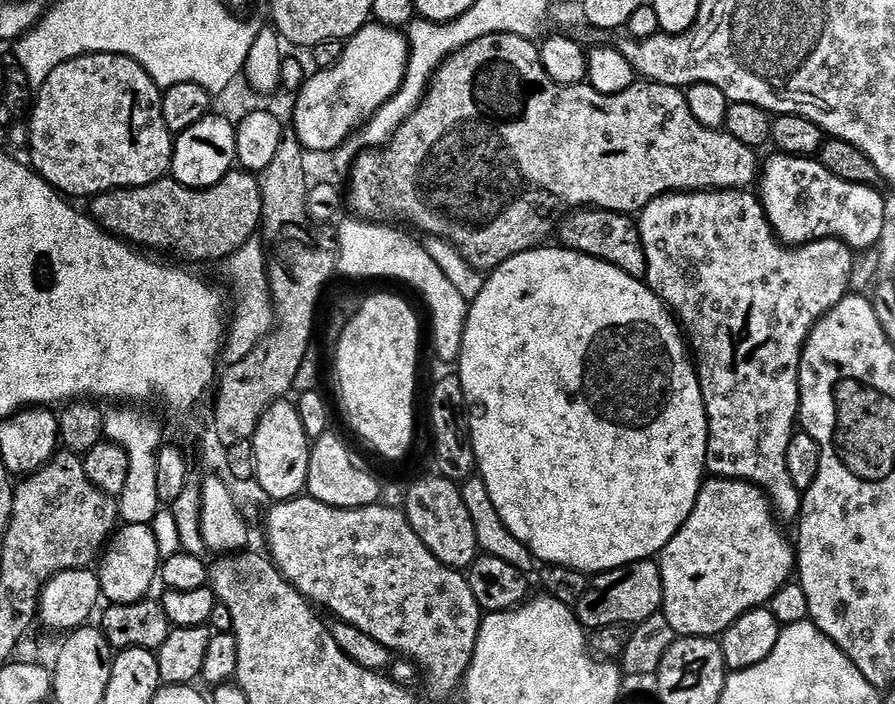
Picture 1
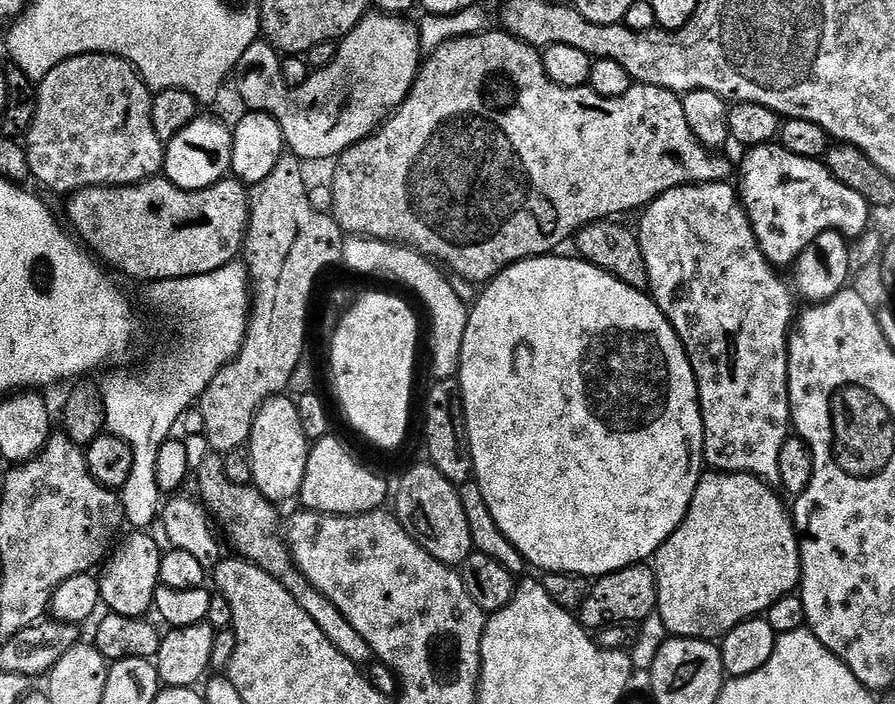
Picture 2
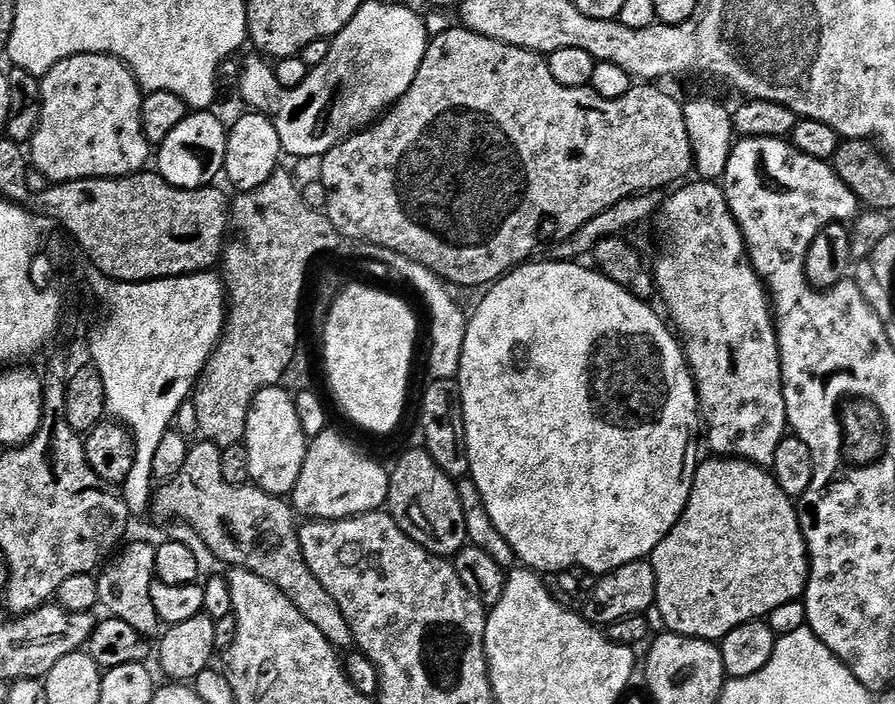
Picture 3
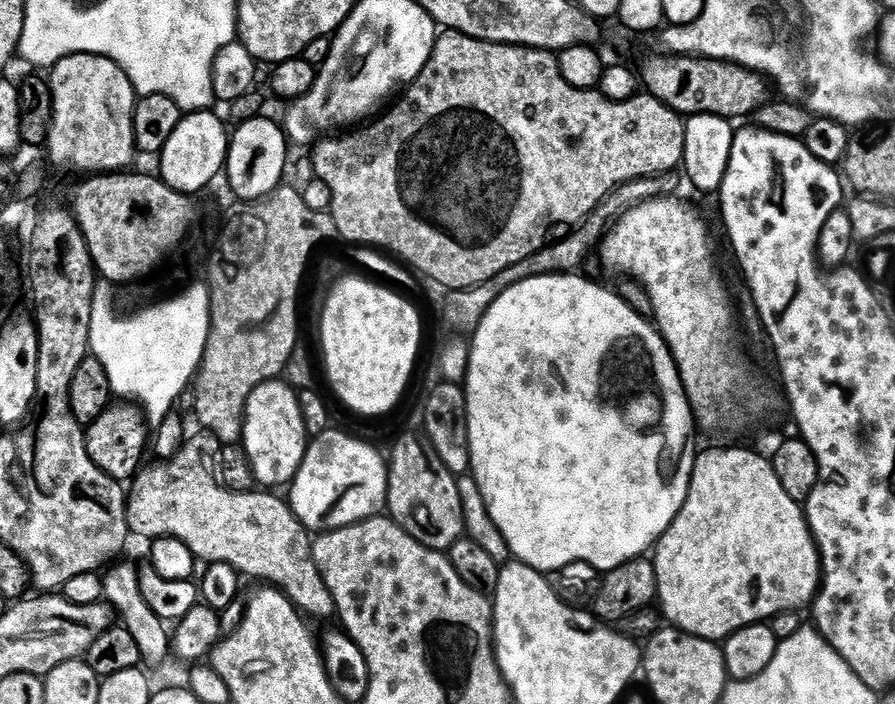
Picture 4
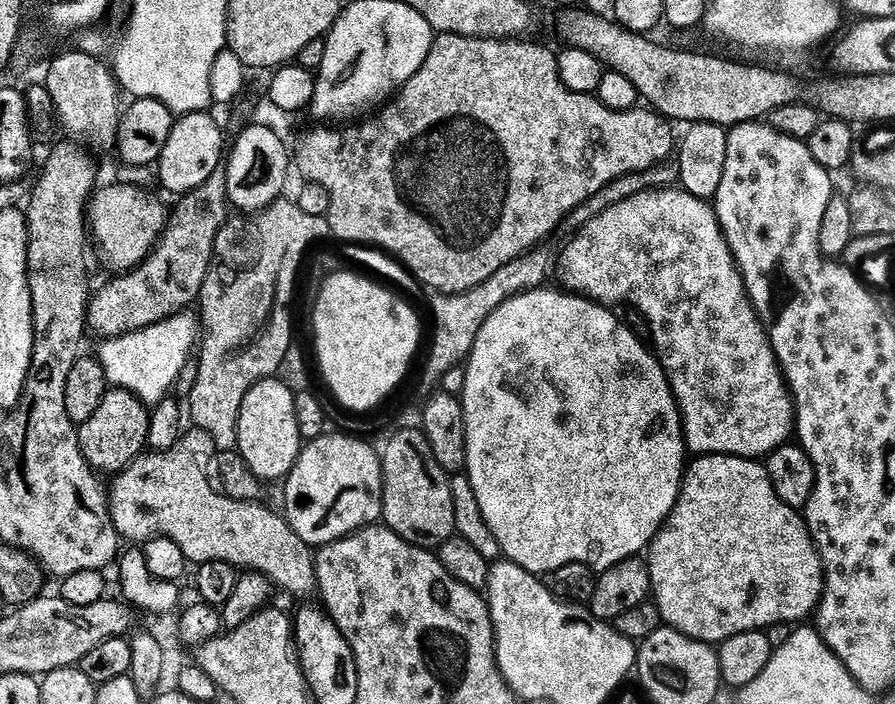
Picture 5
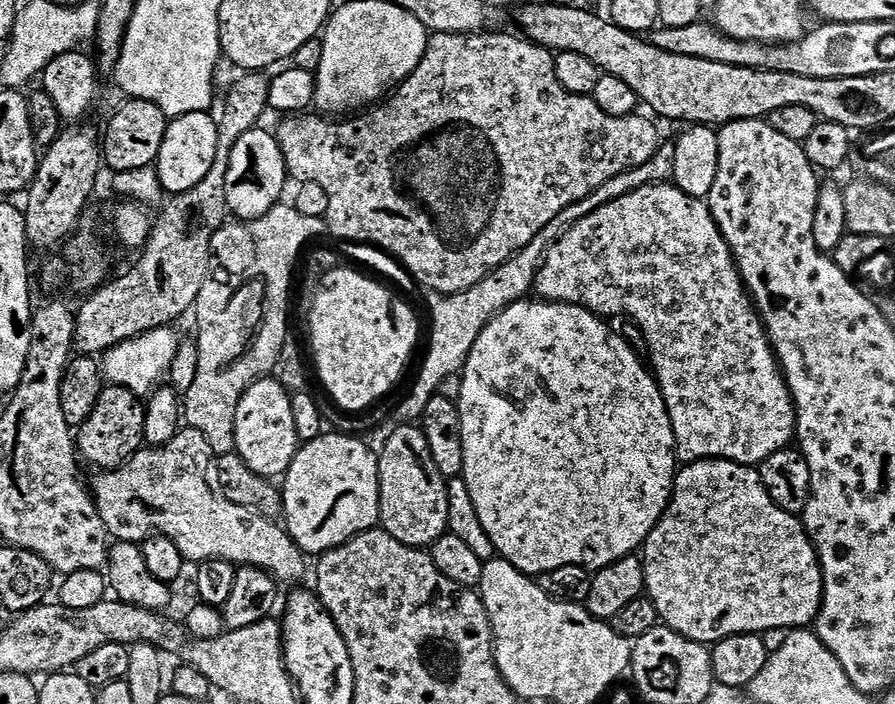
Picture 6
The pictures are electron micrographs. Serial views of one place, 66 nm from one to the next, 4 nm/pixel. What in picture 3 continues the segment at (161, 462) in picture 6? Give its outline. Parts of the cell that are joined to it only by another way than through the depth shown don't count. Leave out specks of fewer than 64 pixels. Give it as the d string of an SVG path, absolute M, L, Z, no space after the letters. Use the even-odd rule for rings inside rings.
M193 443L189 447L188 457L178 475L170 481L161 483L155 489L154 512L156 508L156 512L160 516L172 516L170 518L188 523L201 535L203 542L206 542L206 546L213 551L221 565L245 568L248 572L256 572L258 578L270 582L278 590L282 590L282 594L286 594L286 598L290 598L290 602L294 602L294 606L298 606L302 618L306 618L306 622L314 622L314 626L318 626L318 630L322 630L322 634L330 641L333 648L343 650L343 648L349 647L351 649L354 644L352 631L342 610L336 605L334 598L330 598L330 594L324 589L322 582L318 582L318 578L314 578L314 574L306 566L304 556L301 554L298 524L292 521L293 509L281 497L266 494L255 486L226 483L220 469L221 449L217 448L215 444L199 443Z

